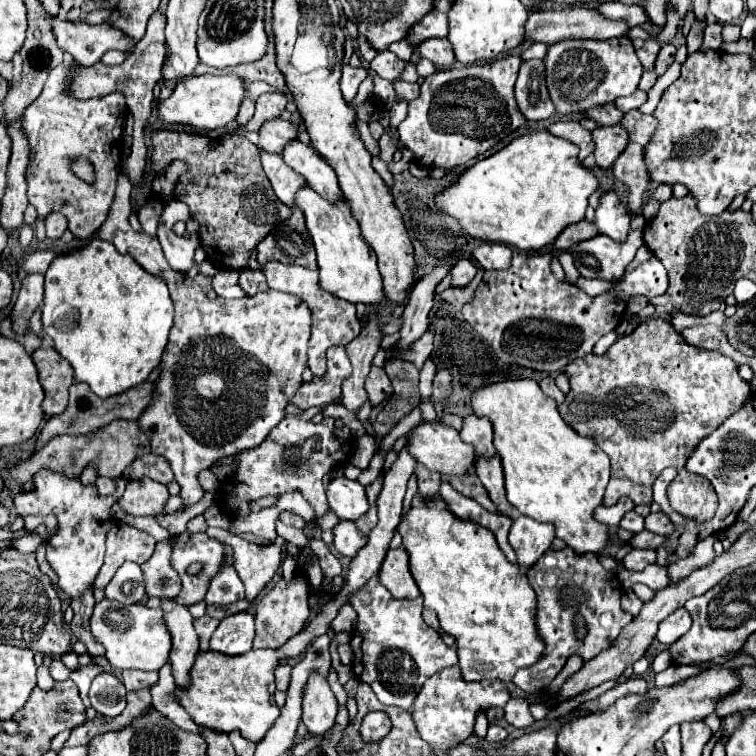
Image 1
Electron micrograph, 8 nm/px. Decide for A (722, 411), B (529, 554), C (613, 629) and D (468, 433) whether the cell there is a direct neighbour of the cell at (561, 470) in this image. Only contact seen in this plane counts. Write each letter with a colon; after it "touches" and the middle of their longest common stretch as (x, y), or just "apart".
A: touches (595, 443)
B: touches (541, 521)
C: touches (583, 554)
D: touches (490, 426)

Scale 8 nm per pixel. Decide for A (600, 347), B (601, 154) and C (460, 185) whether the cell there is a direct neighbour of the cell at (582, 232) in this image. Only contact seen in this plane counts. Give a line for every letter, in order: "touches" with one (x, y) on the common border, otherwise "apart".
A: apart
B: apart
C: touches (565, 228)

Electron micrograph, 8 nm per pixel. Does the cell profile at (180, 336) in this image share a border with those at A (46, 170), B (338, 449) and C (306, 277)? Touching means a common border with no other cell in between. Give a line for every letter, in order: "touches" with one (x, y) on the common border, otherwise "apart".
A: touches (109, 210)
B: touches (262, 441)
C: touches (310, 316)

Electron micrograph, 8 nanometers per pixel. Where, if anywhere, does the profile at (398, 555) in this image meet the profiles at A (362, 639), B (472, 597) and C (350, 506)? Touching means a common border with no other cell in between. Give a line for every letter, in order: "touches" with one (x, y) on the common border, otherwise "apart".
A: touches (392, 593)
B: touches (411, 570)
C: apart

